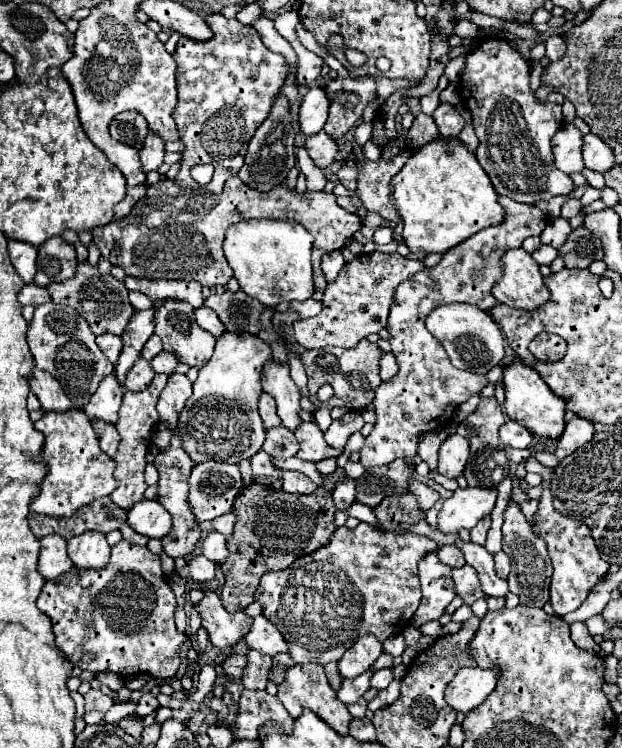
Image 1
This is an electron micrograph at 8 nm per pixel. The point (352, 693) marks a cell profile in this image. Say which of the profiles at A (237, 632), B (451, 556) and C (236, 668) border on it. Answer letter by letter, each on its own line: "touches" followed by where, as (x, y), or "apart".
A: apart
B: apart
C: apart

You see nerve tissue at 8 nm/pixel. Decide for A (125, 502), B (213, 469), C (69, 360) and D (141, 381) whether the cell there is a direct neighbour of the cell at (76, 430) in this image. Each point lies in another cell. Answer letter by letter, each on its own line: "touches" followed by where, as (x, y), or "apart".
A: touches (114, 476)
B: apart
C: touches (77, 408)
D: apart

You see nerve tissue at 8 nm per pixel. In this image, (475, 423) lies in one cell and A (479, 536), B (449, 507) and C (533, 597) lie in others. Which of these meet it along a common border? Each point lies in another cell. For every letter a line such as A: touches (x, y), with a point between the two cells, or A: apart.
A: touches (488, 530)
B: touches (488, 488)
C: touches (501, 525)

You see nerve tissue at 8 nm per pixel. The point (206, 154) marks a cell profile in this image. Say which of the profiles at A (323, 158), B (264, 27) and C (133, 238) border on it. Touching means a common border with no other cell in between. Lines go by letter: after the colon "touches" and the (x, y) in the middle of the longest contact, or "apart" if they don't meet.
A: apart
B: touches (271, 49)
C: touches (225, 183)

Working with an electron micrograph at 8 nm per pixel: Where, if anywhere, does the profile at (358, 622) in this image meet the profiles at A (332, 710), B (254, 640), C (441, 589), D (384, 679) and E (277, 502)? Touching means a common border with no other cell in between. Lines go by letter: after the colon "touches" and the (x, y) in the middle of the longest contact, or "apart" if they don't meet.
A: touches (309, 662)
B: touches (278, 631)
C: touches (419, 583)
D: apart
E: touches (291, 563)

